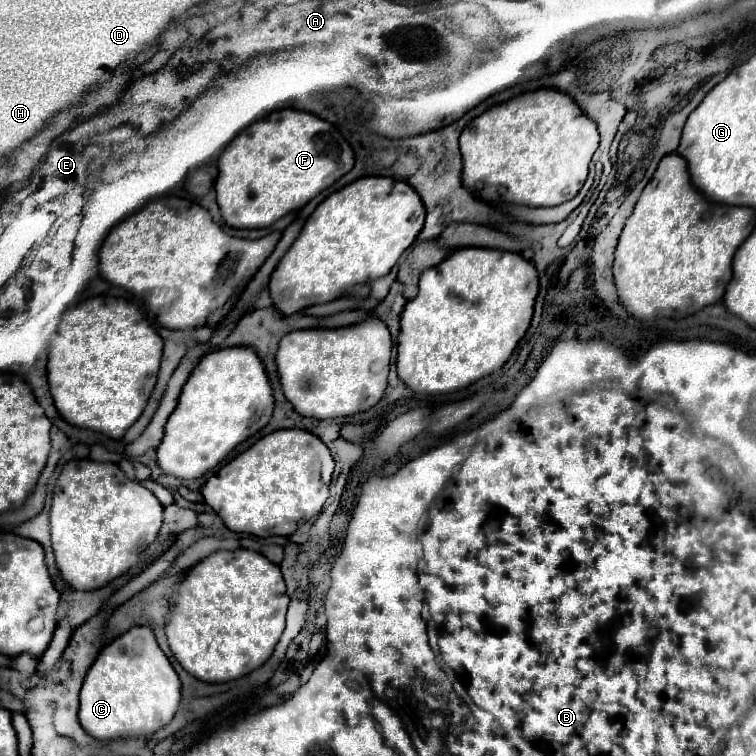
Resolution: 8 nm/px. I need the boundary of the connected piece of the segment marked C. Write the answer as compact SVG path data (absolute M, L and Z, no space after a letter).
M134 626L122 636L114 638L108 646L102 648L96 662L90 666L82 690L80 690L80 724L98 740L114 740L120 736L152 734L172 720L180 704L180 678L174 672L170 660L160 650L156 636L150 626Z

